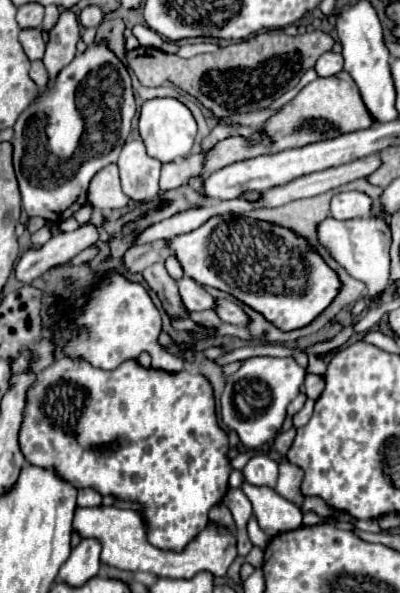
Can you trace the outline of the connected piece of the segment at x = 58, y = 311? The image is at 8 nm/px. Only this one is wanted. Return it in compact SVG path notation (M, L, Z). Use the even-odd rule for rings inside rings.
M113 269L101 273L99 283L85 293L85 303L81 307L73 307L59 295L55 295L53 299L53 305L49 305L45 313L53 319L51 331L71 335L61 345L65 357L89 361L93 367L111 371L147 351L154 369L162 369L167 373L181 373L185 369L185 363L181 359L169 355L157 343L157 335L161 331L161 315L153 305L149 291L143 283L127 279L121 271Z

